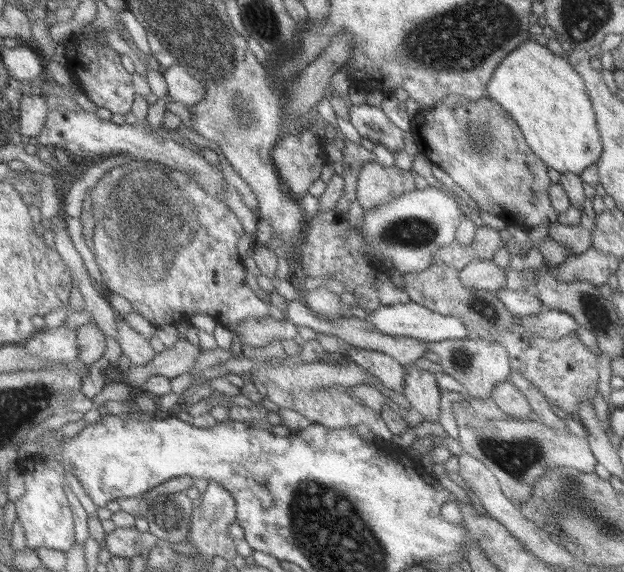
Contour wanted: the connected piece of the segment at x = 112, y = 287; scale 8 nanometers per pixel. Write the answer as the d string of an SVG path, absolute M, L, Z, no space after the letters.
M128 160L121 166L109 168L91 188L90 197L94 221L90 251L102 284L113 294L123 296L132 312L156 329L187 321L195 314L218 318L219 324L232 334L243 320L284 319L276 307L262 302L245 283L244 266L236 254L236 243L243 231L238 219L224 202L208 196L188 174L156 162Z

